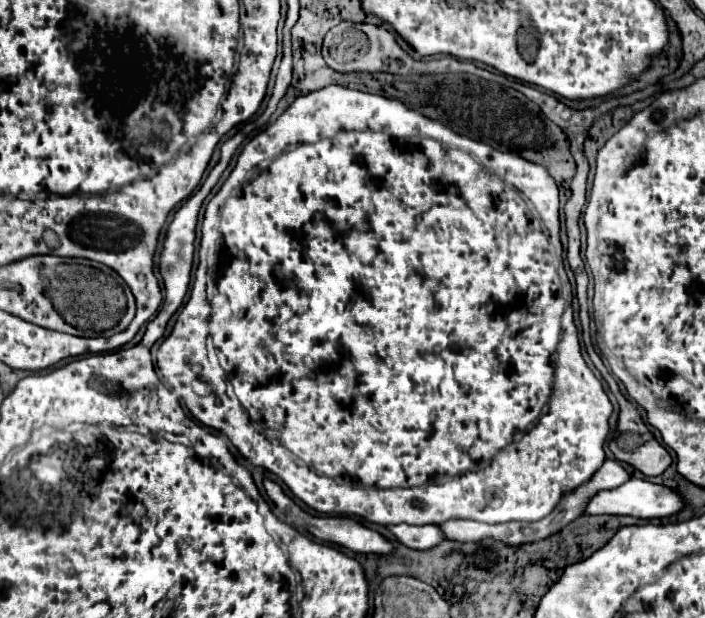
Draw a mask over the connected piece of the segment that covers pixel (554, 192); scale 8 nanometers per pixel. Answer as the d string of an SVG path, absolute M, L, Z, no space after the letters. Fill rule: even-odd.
M328 85L302 95L278 117L276 123L244 145L232 173L210 199L204 213L198 253L200 265L195 272L190 299L186 309L178 315L172 333L160 343L156 365L172 385L174 393L182 397L194 419L224 433L248 463L278 475L300 501L320 513L356 515L378 525L426 525L450 517L482 523L538 521L556 507L562 493L582 485L602 467L606 459L604 441L608 435L608 419L612 415L612 403L602 389L602 381L594 377L580 353L579 331L570 308L574 295L563 266L558 205L558 187L542 165L530 163L514 153L496 151L482 141L456 135L446 125L426 119L396 99L340 85ZM218 299L234 307L234 311L218 311L218 315L238 315L238 319L210 319L210 307L214 307ZM210 327L238 327L240 335L211 336ZM218 351L230 351L230 359L222 363L222 368ZM201 371L226 371L237 398L248 411L236 397L230 401L226 393L216 391L204 399L198 397L192 391L192 381L199 379ZM508 445L510 455L500 455L502 447ZM336 479L344 479L348 485L340 485Z

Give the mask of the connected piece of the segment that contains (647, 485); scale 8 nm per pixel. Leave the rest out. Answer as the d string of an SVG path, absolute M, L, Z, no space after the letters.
M628 479L622 483L622 487L608 489L608 491L598 491L594 499L586 505L584 515L630 515L638 519L656 519L656 517L670 517L682 509L682 499L678 493L664 485L656 485L644 479Z

